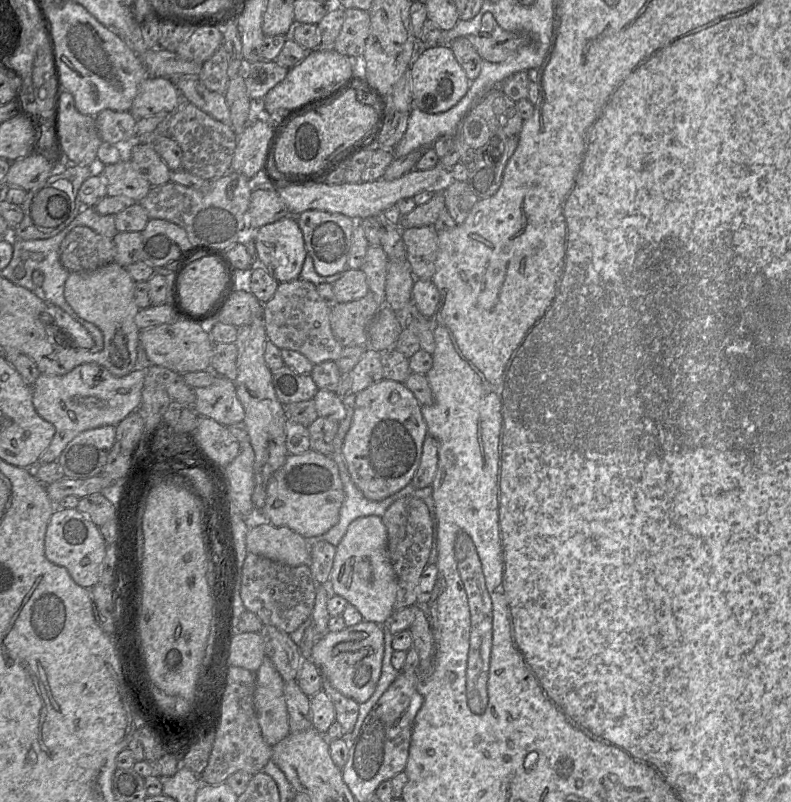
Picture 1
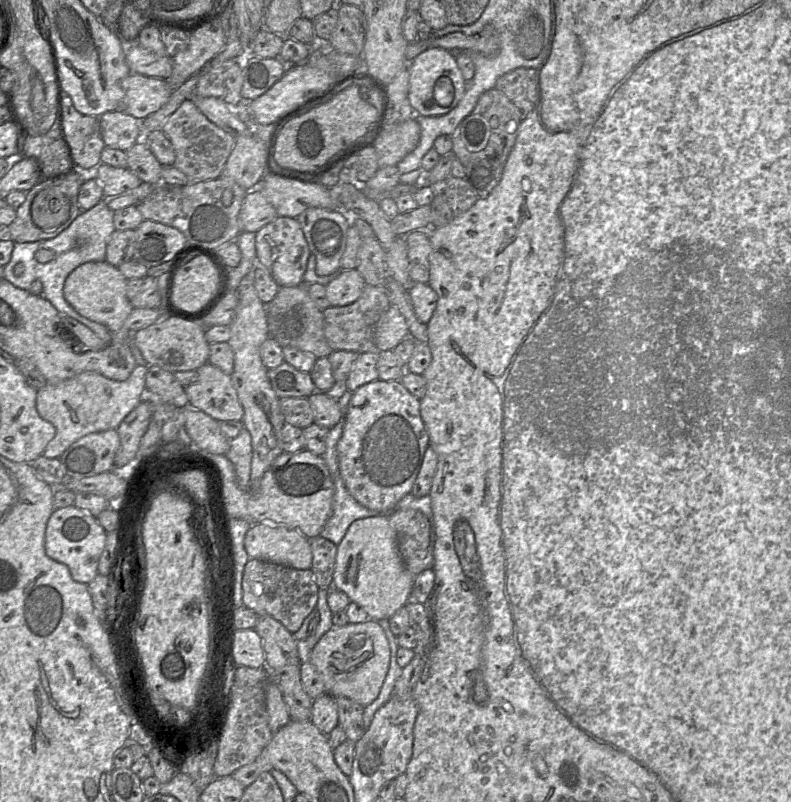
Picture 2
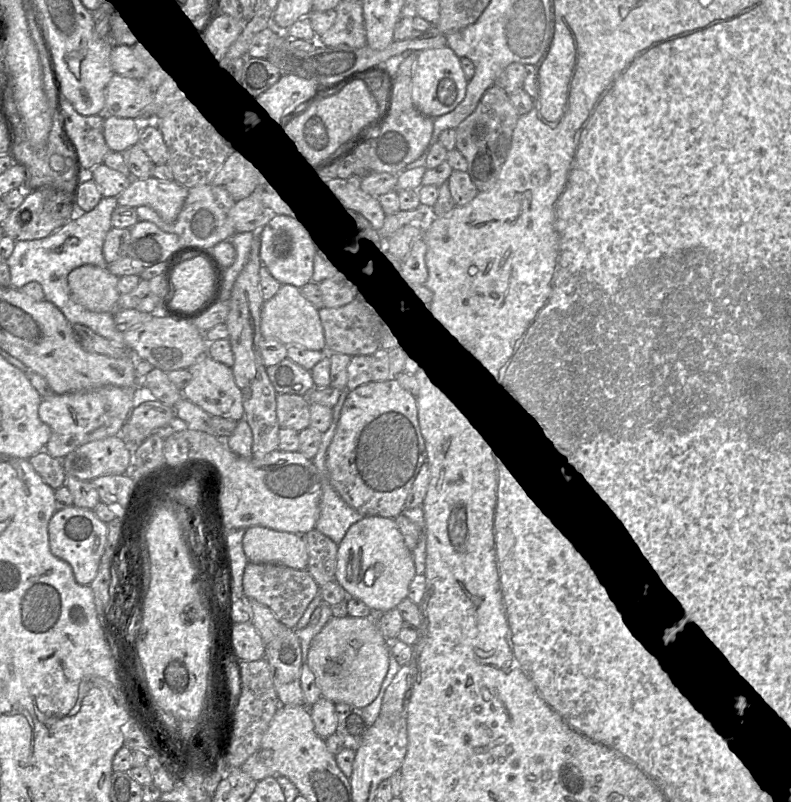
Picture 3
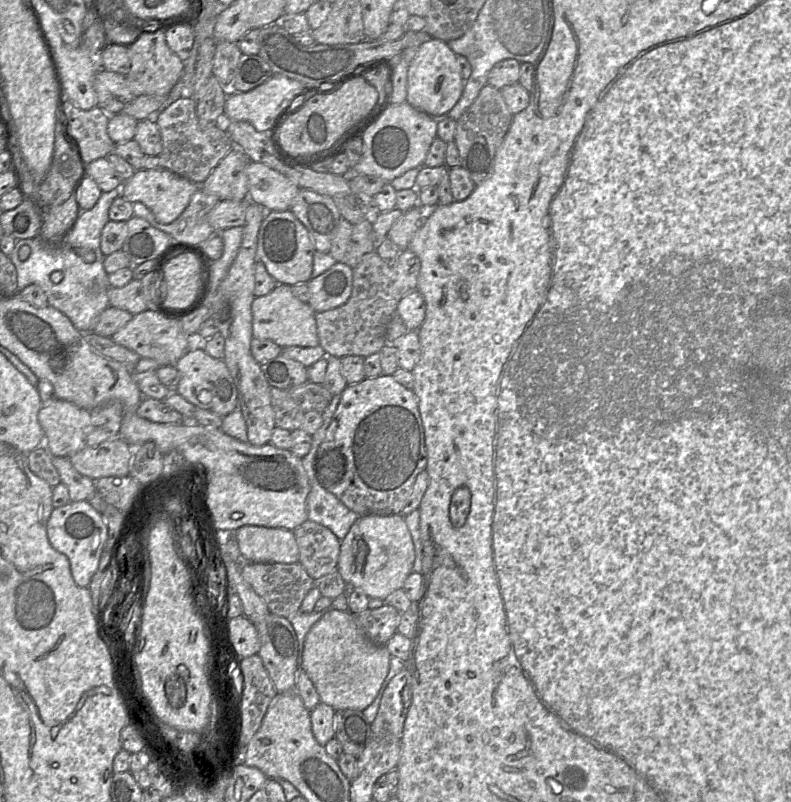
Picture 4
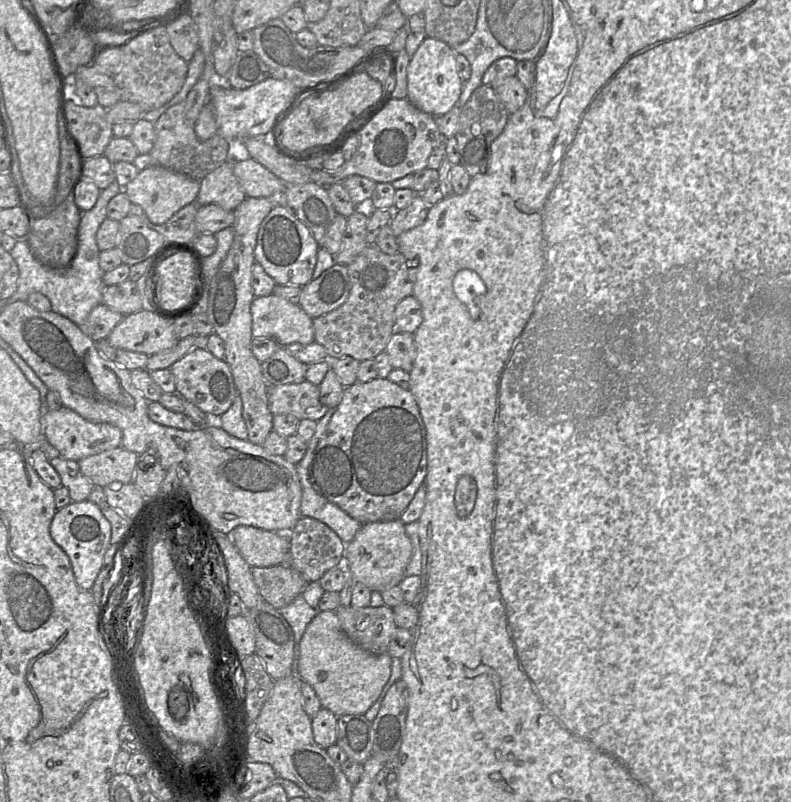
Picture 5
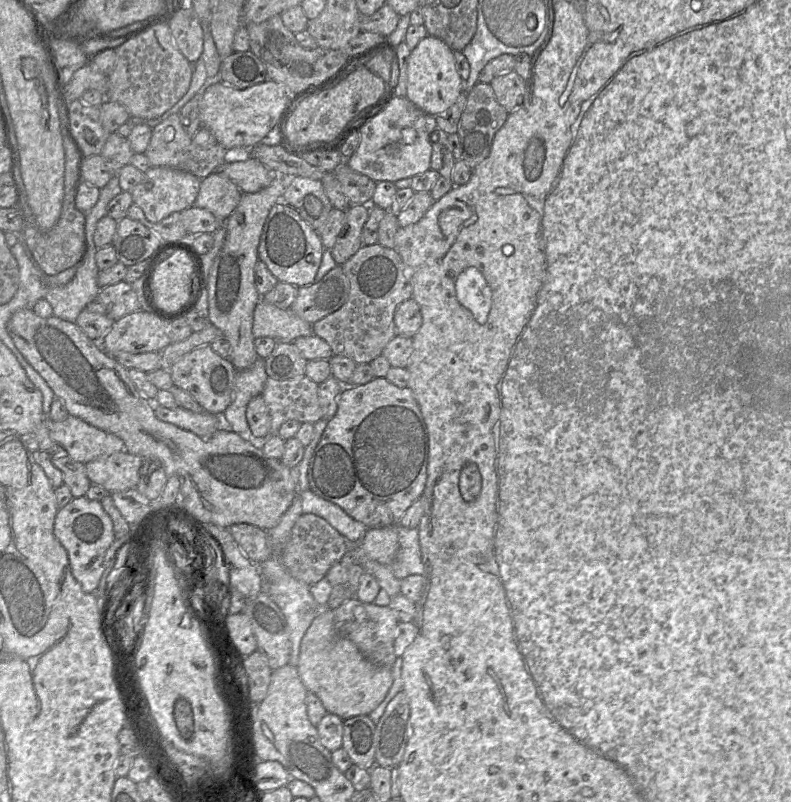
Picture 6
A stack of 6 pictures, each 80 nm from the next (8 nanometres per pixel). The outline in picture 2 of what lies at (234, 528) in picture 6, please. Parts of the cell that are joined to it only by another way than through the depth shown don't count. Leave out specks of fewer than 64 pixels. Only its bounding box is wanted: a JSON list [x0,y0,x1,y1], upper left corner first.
[244,523,311,569]

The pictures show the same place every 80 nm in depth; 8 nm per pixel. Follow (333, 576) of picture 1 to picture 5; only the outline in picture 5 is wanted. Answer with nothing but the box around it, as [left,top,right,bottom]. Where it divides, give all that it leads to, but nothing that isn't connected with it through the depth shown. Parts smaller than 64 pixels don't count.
[345,519,413,591]

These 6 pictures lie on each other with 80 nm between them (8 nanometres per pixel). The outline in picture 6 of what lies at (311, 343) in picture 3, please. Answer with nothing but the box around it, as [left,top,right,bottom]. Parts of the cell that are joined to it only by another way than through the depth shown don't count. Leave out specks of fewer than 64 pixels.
[252,299,313,342]

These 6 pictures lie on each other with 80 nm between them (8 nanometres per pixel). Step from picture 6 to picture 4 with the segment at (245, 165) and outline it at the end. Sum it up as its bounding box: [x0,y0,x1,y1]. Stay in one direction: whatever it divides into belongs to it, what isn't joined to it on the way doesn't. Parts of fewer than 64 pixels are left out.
[245,162,300,211]

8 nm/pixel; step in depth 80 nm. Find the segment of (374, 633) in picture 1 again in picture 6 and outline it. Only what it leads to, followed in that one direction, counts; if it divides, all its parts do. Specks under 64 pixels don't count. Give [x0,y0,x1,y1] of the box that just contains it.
[296,609,393,720]

